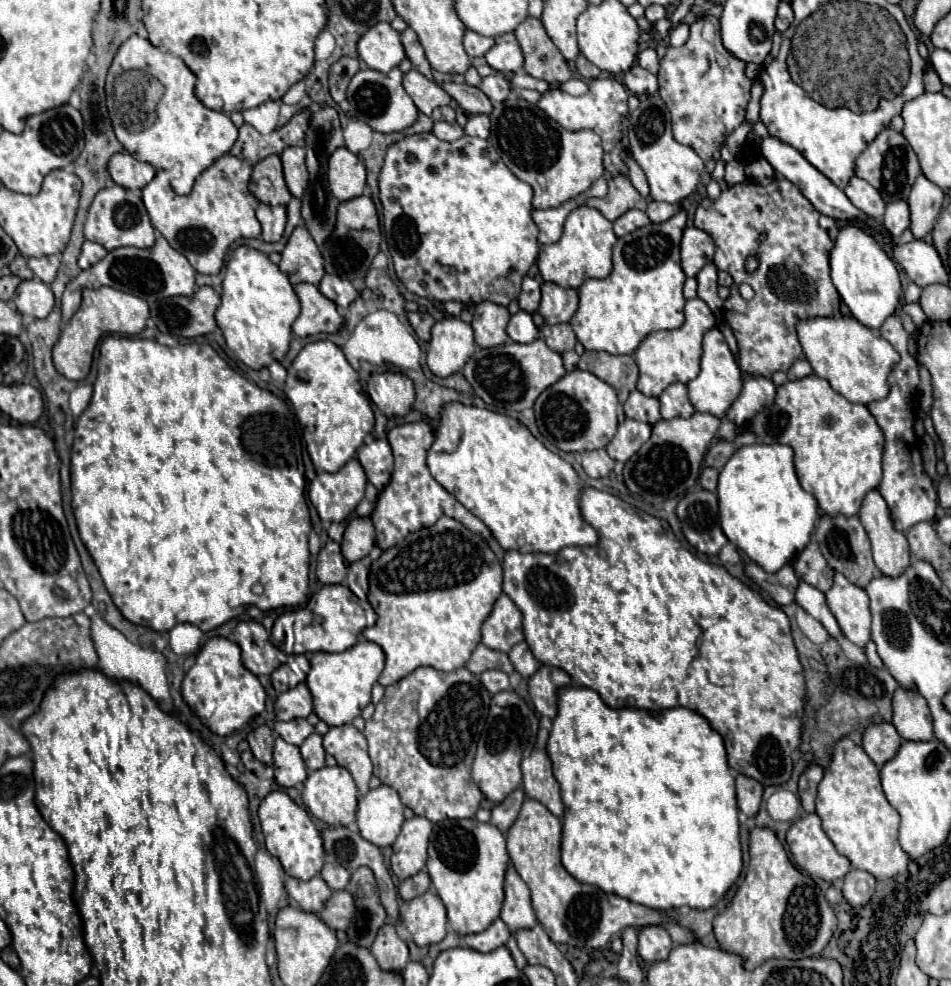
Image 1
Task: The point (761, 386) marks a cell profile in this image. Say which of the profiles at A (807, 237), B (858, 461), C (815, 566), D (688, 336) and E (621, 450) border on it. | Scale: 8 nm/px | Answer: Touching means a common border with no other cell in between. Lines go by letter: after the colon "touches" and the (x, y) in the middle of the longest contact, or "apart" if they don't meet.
A: touches (761, 375)
B: touches (763, 406)
C: apart
D: apart
E: apart

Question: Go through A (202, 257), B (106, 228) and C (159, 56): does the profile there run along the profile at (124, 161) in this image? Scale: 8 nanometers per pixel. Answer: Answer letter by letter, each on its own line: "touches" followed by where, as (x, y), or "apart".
A: touches (149, 182)
B: touches (127, 188)
C: touches (140, 161)

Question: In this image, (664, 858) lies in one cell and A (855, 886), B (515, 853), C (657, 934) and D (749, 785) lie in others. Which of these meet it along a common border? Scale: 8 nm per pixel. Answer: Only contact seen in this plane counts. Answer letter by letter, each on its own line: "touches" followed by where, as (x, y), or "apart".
A: apart
B: touches (596, 885)
C: apart
D: touches (736, 795)

